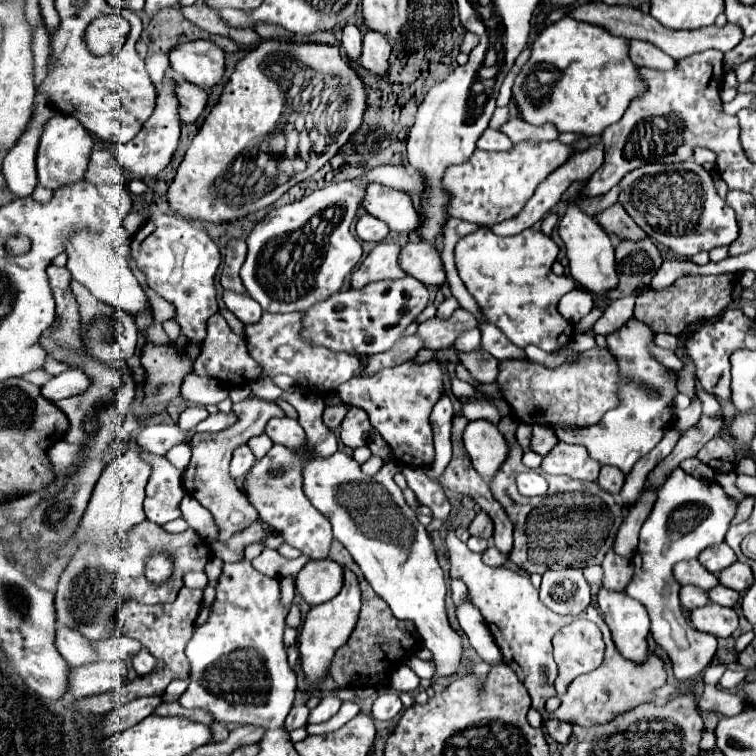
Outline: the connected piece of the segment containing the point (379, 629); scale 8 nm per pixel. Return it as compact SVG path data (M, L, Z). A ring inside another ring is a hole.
M337 540L331 542L329 558L339 562L343 568L351 570L357 576L359 588L361 588L361 616L357 620L353 634L349 636L349 642L341 646L341 650L337 650L333 658L333 670L331 670L331 678L339 684L339 688L355 688L357 684L365 684L365 680L355 680L355 678L379 676L383 674L383 664L405 662L411 656L415 656L419 650L419 636L417 636L417 628L413 626L413 622L397 620L393 612L389 610L387 602L383 598L377 598L377 594L369 590L369 584L365 582L359 566L353 562L353 558L349 558L347 550Z

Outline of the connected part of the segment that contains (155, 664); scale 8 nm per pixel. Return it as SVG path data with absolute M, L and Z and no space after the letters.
M141 650L137 658L133 658L133 668L138 675L145 675L154 669L163 668L163 662L149 654L149 650Z

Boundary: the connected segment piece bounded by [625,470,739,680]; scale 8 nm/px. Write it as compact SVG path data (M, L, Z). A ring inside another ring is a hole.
M673 470L669 474L667 484L661 486L661 490L657 490L653 510L641 528L639 546L635 550L635 556L631 558L635 574L625 592L647 608L651 618L651 636L657 642L657 646L667 652L669 640L671 652L667 652L667 656L673 664L677 680L687 680L711 664L717 650L717 638L713 634L699 632L691 626L691 620L687 618L679 600L681 584L675 580L675 576L671 578L673 566L681 560L697 558L707 546L721 544L731 526L731 520L737 514L737 506L739 502L727 496L715 480L699 480L687 474L685 470ZM687 504L699 504L699 514L695 522L691 522L685 528L679 528L679 524L675 524L671 516L677 508L683 508Z

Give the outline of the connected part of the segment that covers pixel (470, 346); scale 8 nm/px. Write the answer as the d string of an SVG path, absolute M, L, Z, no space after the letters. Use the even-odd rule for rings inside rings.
M473 328L457 338L455 348L461 352L471 352L471 350L479 348L479 344L481 344L481 332L479 332L479 328Z

